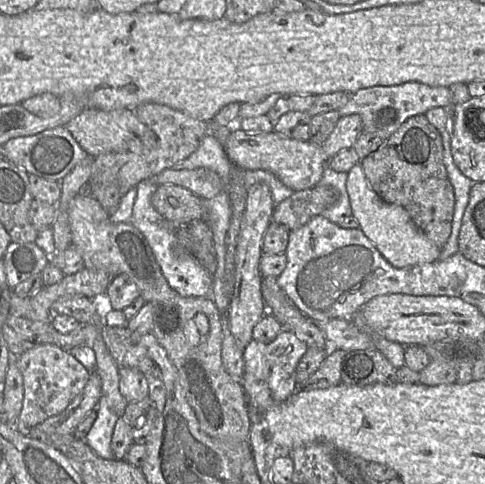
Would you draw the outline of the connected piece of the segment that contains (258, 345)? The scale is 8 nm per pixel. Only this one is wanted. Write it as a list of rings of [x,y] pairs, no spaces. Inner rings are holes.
[[[282,330],[269,343],[252,340],[244,349],[244,380],[248,384],[265,382],[276,403],[285,402],[298,389],[296,371],[302,357],[307,352],[308,345],[293,332]]]

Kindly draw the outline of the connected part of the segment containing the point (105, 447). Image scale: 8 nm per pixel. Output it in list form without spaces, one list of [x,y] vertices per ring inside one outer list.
[[[104,394],[100,397],[95,410],[97,418],[84,440],[98,456],[104,459],[113,459],[111,439],[120,415],[111,409]]]

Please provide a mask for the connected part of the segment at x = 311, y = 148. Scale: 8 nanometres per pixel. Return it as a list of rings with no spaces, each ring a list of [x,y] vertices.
[[[235,127],[222,146],[231,164],[242,171],[266,170],[294,192],[316,186],[328,166],[322,145],[284,137],[275,131],[249,133]]]

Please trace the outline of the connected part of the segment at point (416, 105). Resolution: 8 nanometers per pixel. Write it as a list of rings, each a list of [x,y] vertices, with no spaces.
[[[406,82],[394,86],[373,86],[349,94],[347,103],[338,109],[341,117],[358,114],[363,130],[376,133],[385,141],[410,117],[425,114],[436,107],[452,108],[452,94],[448,87],[432,87],[419,82]]]

